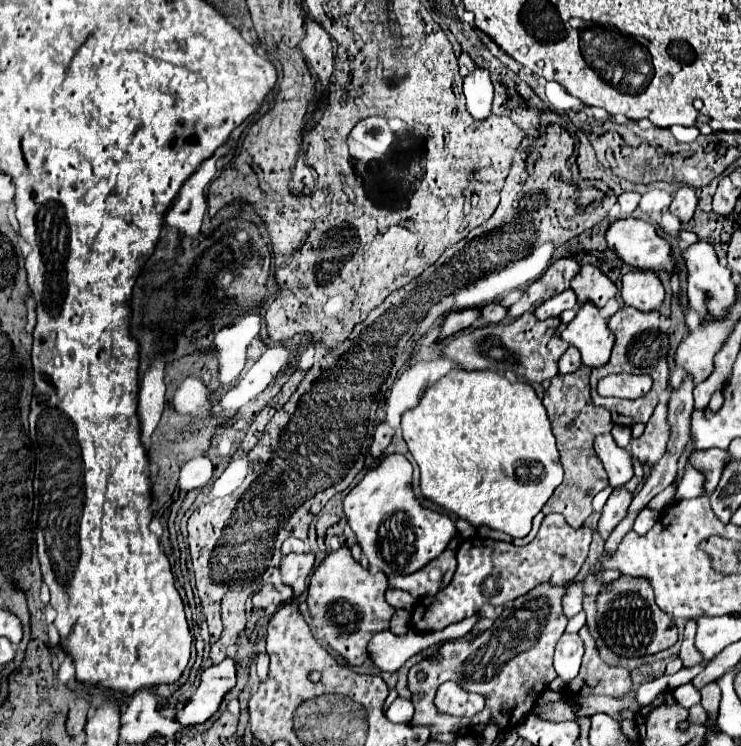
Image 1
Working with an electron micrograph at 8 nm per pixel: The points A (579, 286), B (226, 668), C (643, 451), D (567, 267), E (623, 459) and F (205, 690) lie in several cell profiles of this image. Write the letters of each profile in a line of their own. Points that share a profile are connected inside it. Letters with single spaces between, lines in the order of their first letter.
A
B F
C
D
E

